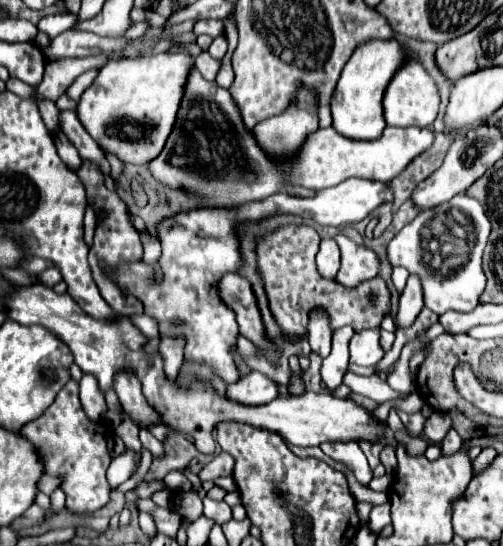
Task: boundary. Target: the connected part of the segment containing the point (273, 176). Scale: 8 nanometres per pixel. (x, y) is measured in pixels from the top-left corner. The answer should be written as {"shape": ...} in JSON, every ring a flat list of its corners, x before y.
{"shape":[[193,66,191,76,187,76,187,88,183,90,183,100,181,100,181,106,177,112,175,128,171,130,171,136,167,138,163,152,155,160,149,162,149,172,159,184,165,184,173,190,181,190,181,192,189,194,193,200,199,200,199,202,211,204,211,206,233,206,233,204,245,204,251,200,263,200,271,194,281,192,287,184,303,186,309,190,323,190,323,188,331,188,351,176,389,182,417,154,427,150,431,144,433,144,433,132,427,128,419,128,419,126,409,126,409,128,387,126,383,130,383,136,373,142,349,140,349,138,337,134,333,128,319,128,317,132,307,136,307,140,303,142,299,152,295,152,295,156,273,158,273,156,267,156,267,152,263,152,259,148,259,144,255,144,255,136,245,126,239,106,235,104,235,100,231,100,229,90,217,86,215,82,207,82,199,74,199,70]]}

